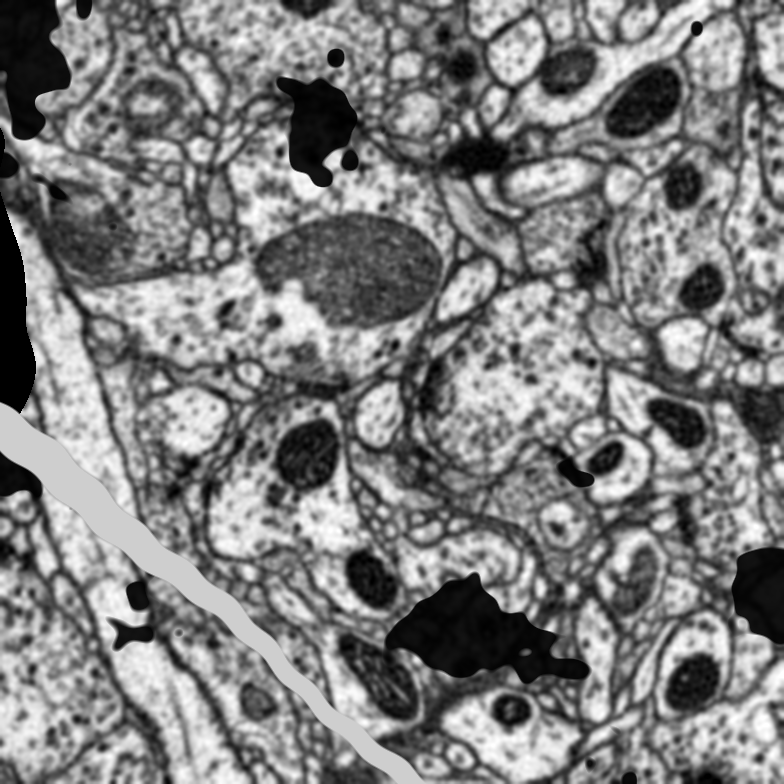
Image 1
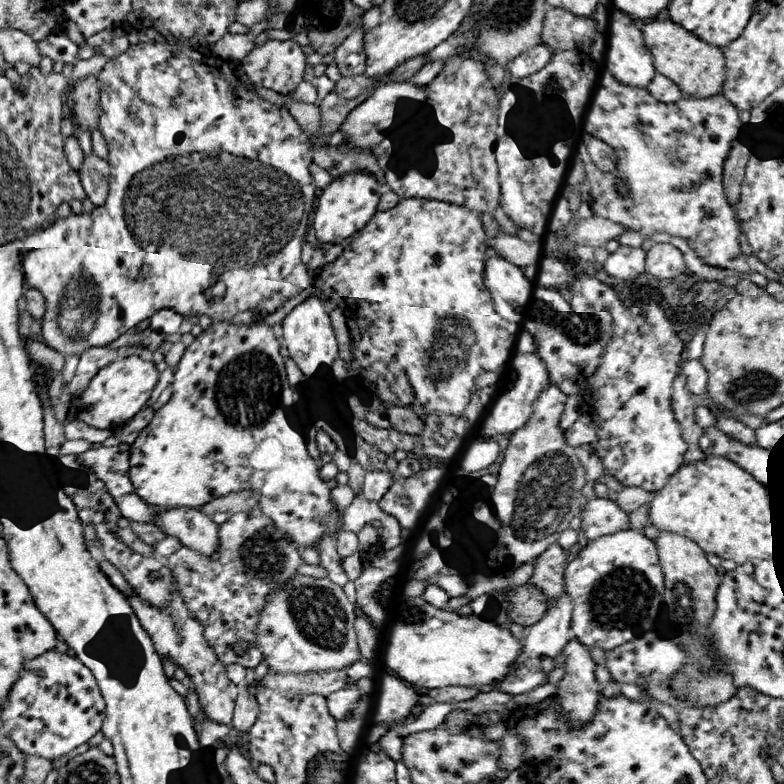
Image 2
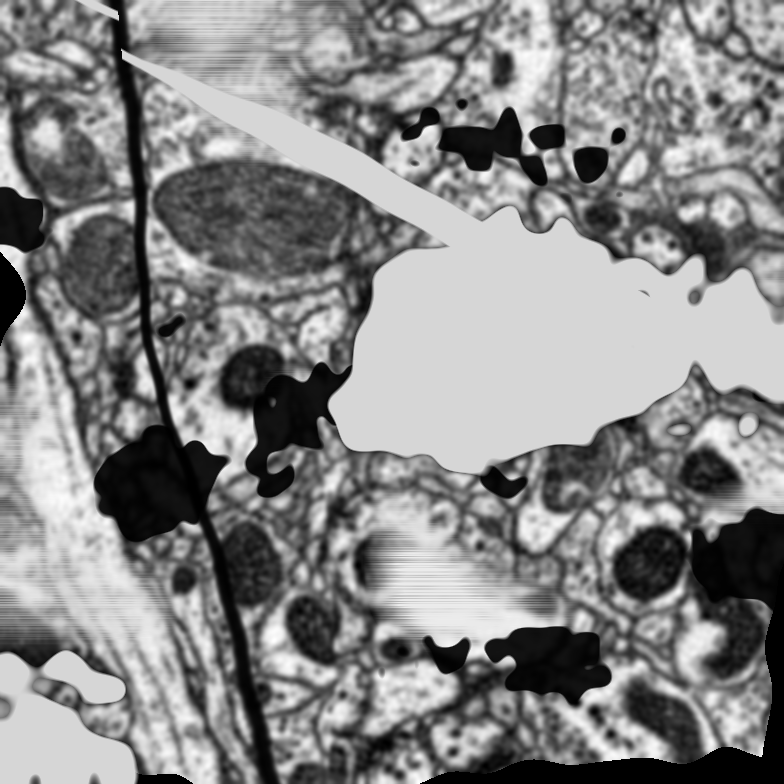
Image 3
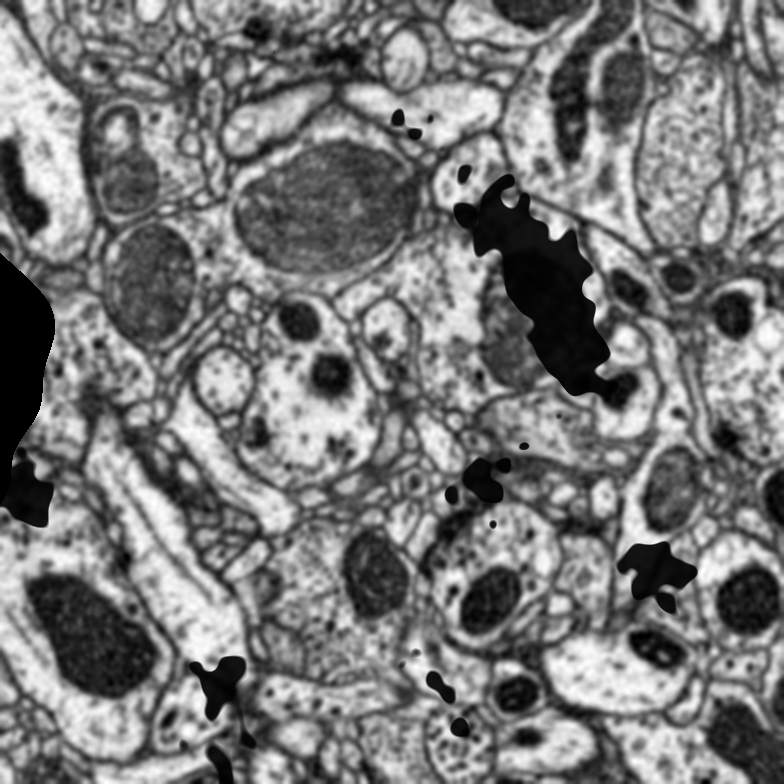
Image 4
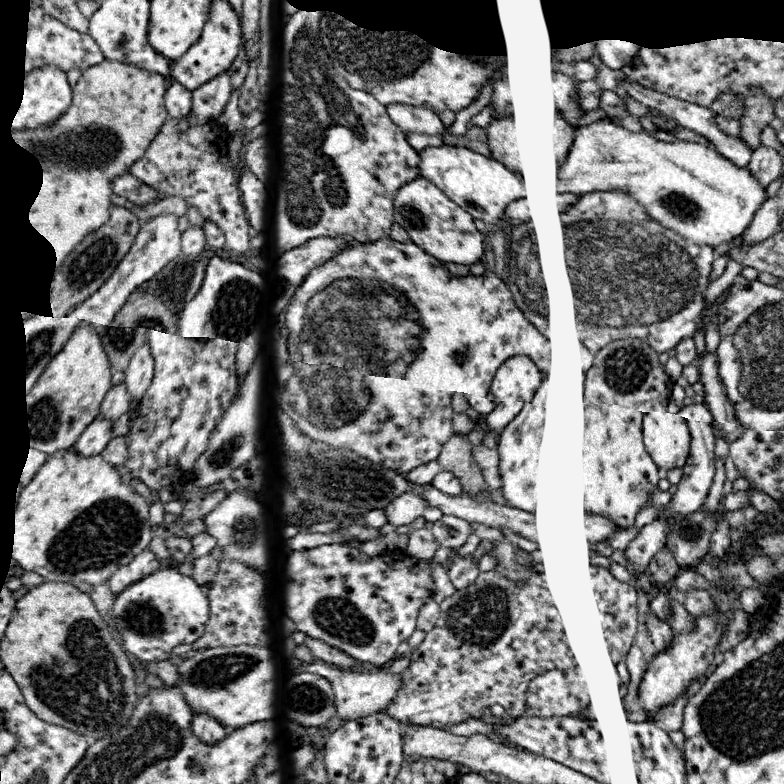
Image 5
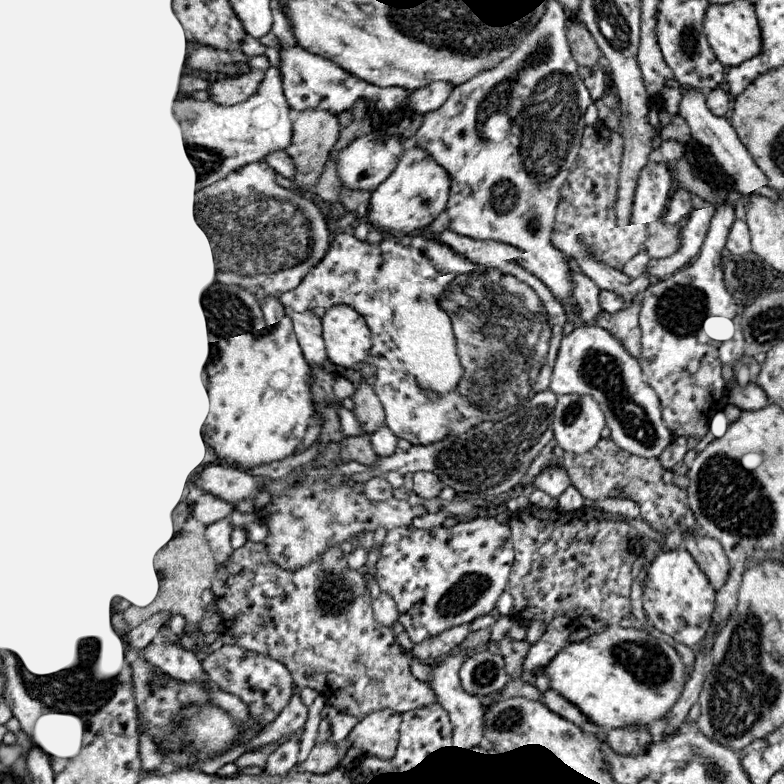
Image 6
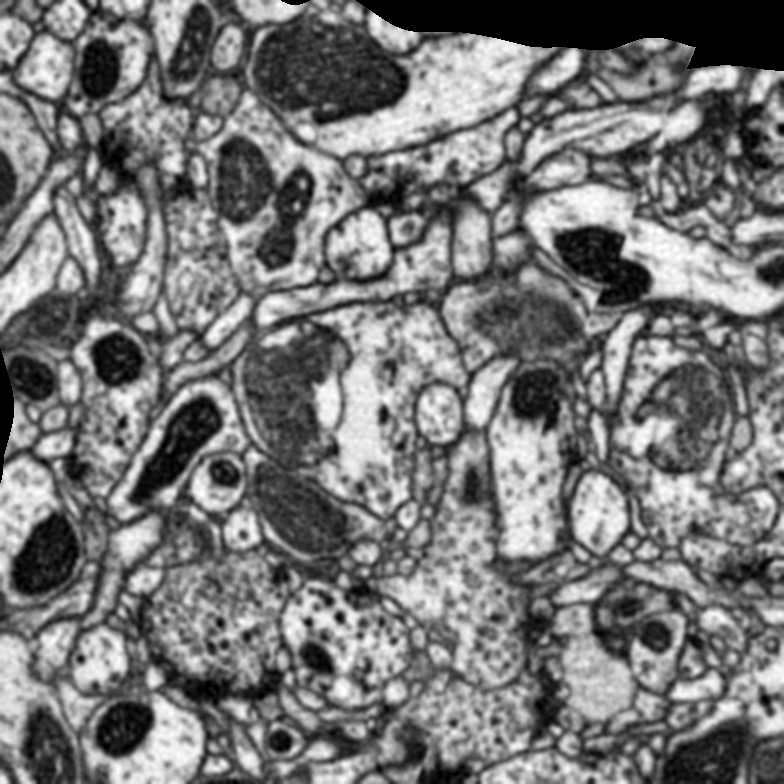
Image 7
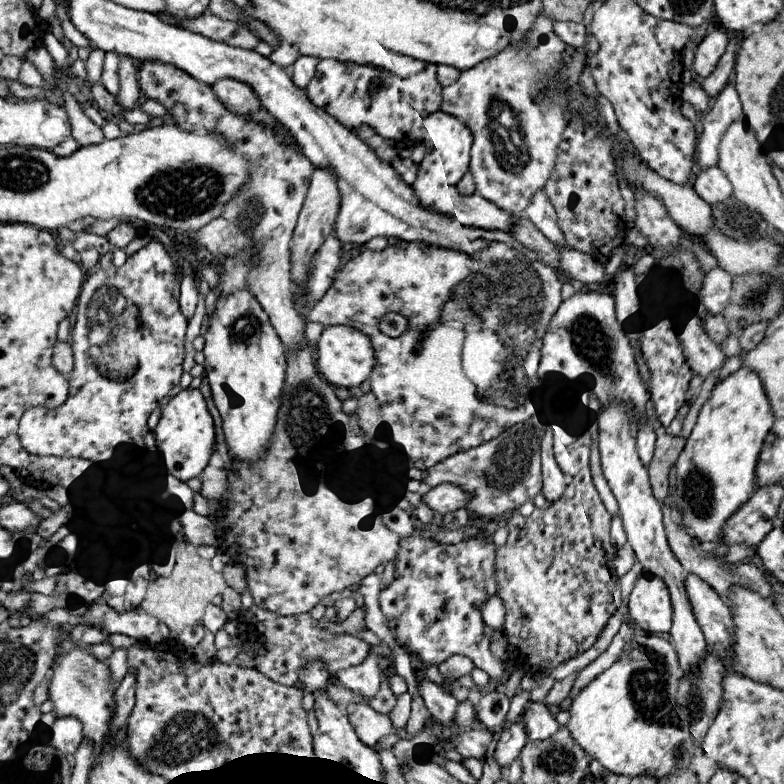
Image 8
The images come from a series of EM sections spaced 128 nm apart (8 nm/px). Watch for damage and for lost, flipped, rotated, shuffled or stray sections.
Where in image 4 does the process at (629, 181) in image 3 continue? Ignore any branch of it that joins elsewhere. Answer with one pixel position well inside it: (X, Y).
(715, 224)

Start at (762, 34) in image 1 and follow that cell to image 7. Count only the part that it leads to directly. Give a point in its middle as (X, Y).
(46, 70)

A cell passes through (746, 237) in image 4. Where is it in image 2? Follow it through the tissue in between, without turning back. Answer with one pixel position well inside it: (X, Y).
(670, 155)

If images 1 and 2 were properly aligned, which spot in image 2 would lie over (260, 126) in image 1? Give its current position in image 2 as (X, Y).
(122, 48)

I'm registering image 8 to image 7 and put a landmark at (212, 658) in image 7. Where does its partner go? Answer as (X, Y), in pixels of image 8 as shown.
(566, 622)

